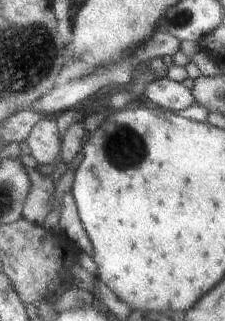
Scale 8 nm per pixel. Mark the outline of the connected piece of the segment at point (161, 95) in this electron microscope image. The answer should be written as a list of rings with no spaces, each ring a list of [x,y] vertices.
[[[168,77],[151,84],[145,96],[170,110],[184,110],[184,108],[190,108],[194,102],[196,103],[193,90],[190,90],[186,84]]]

